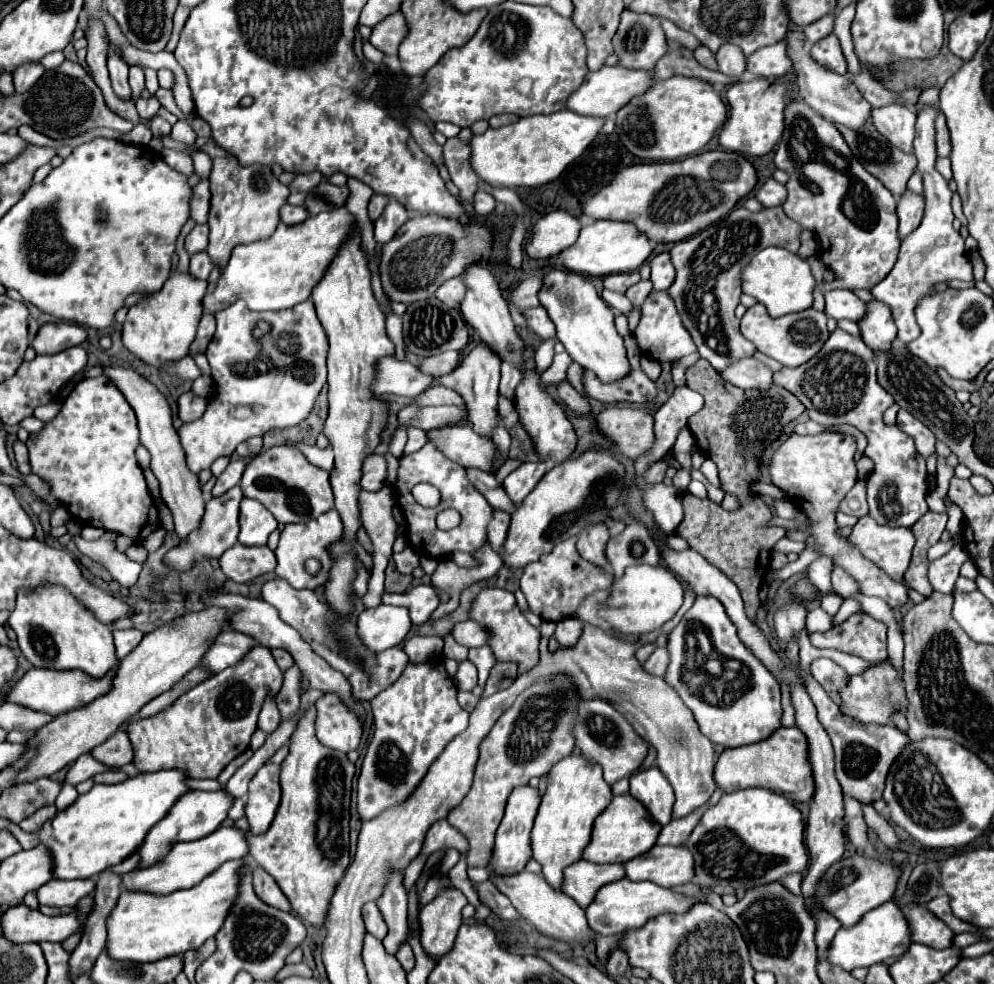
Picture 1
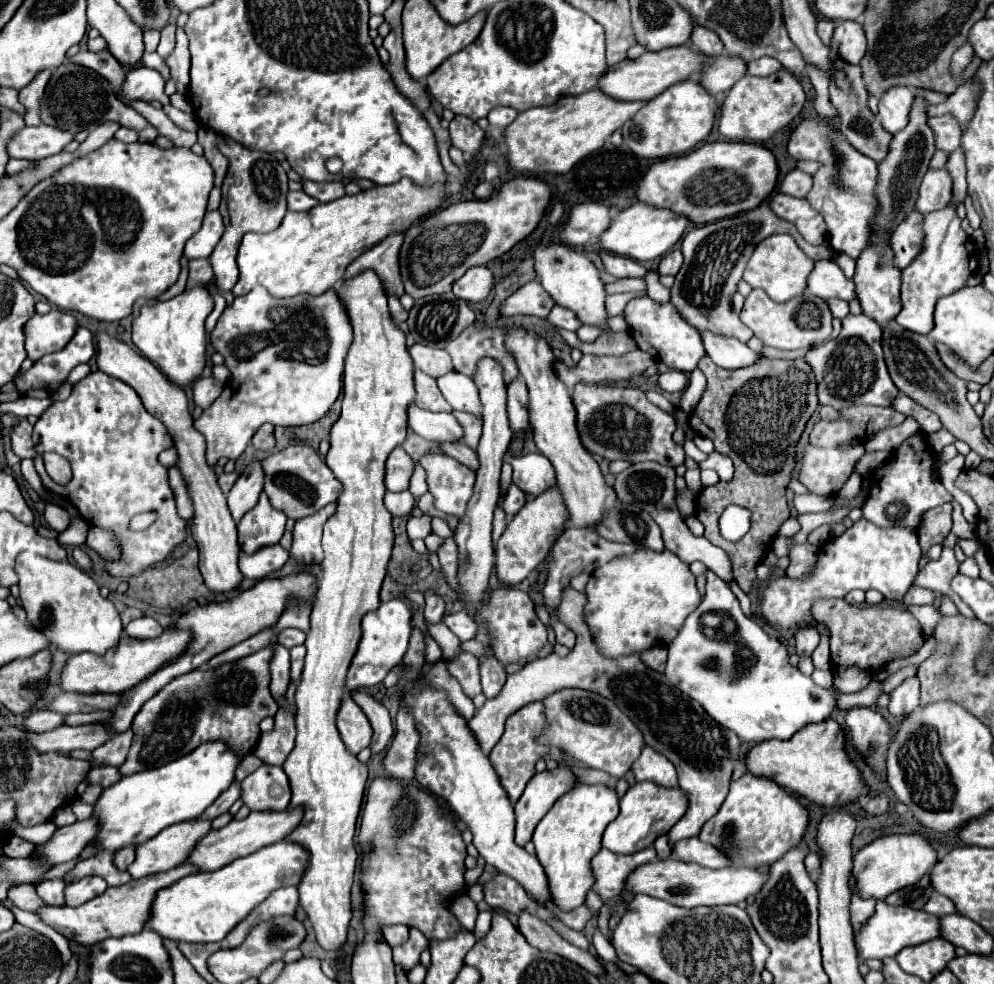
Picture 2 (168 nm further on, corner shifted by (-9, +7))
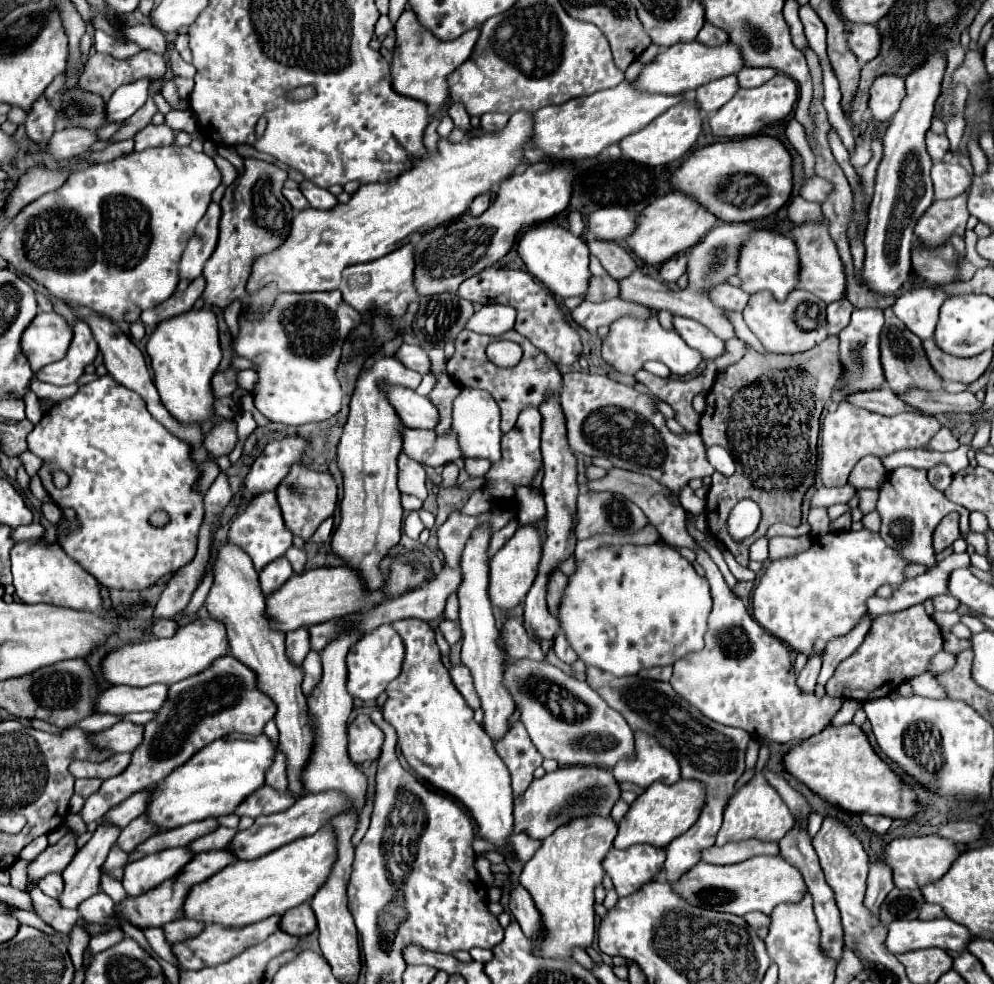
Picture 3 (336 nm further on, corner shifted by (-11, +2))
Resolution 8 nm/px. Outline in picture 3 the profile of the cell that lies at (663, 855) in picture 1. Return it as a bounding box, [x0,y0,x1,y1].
[702,841,778,865]

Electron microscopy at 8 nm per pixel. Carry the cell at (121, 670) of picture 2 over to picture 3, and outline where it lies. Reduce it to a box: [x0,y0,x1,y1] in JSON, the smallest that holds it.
[100,617,228,687]

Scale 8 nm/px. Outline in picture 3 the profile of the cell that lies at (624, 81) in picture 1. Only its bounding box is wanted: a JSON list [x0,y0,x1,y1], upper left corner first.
[634,41,744,95]

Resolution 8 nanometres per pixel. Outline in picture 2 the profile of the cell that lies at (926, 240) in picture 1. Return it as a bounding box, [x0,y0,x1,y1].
[896,204,978,334]

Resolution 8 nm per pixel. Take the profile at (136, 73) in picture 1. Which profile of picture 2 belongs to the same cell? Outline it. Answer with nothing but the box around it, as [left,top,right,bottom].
[116,68,170,105]

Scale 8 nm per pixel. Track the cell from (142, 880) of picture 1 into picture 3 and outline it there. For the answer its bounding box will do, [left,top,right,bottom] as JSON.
[226,791,348,861]

